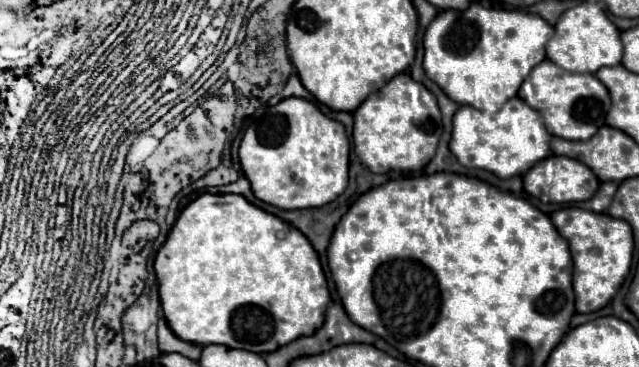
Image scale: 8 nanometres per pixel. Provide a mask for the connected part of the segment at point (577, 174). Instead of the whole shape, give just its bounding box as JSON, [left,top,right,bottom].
[523,157,599,203]

